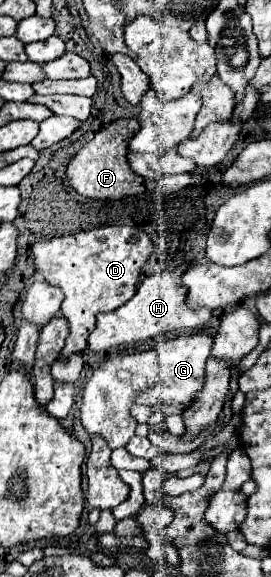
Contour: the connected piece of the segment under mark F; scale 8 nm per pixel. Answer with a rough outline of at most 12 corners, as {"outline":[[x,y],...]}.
{"outline":[[140,121],[100,129],[68,161],[84,197],[122,199],[156,189],[126,161]]}

